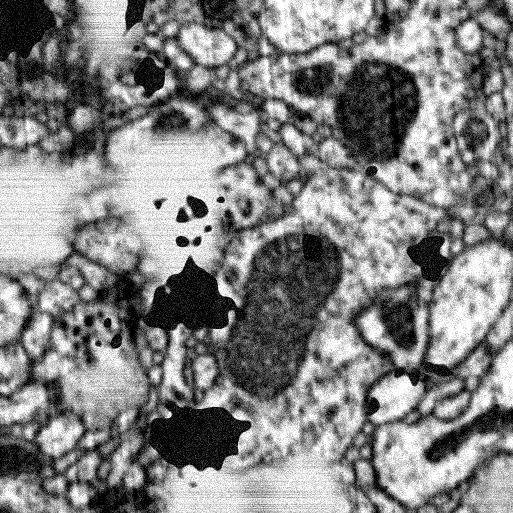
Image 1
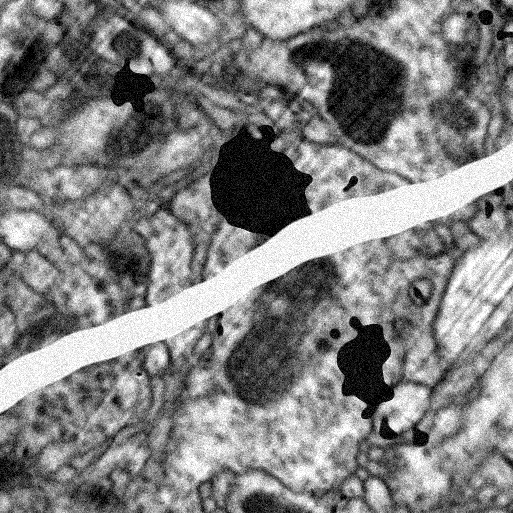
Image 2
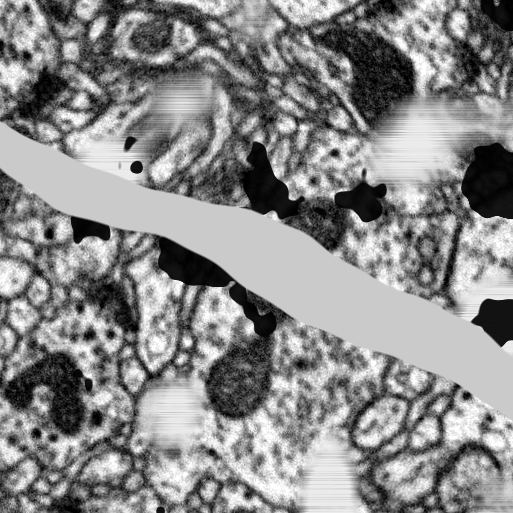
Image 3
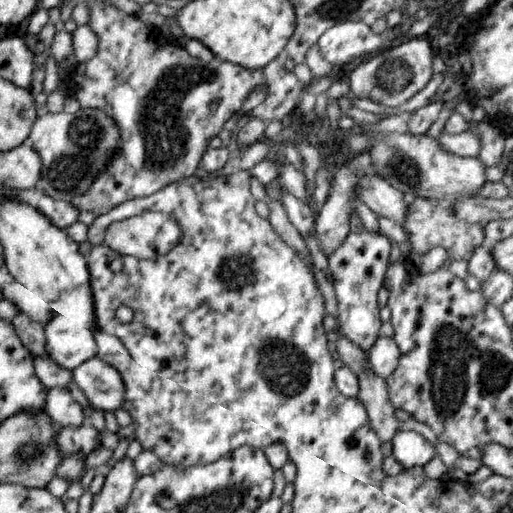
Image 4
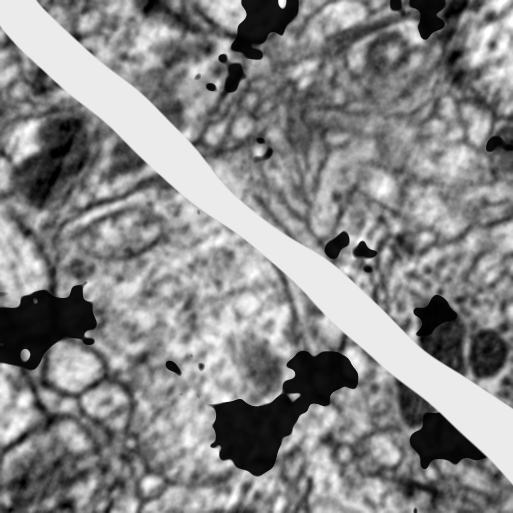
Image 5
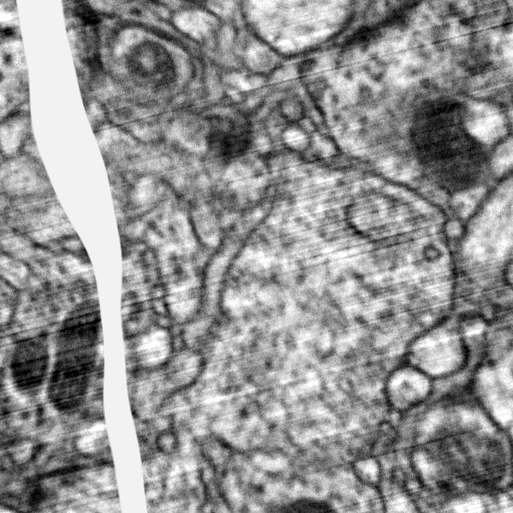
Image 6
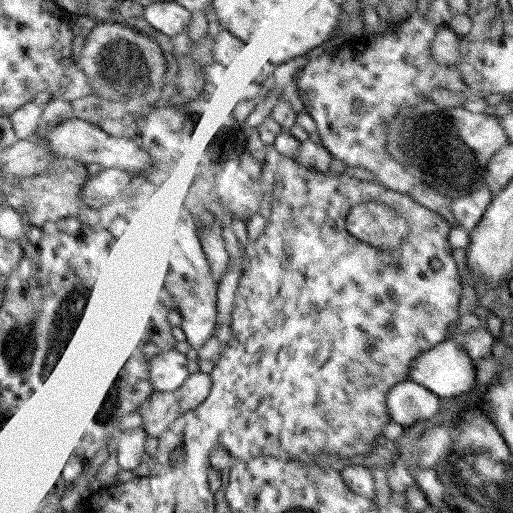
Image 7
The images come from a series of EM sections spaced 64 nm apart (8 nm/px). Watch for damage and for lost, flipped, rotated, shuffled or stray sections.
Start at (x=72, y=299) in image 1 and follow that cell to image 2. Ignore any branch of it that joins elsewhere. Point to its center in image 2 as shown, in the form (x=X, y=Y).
(x=40, y=273)

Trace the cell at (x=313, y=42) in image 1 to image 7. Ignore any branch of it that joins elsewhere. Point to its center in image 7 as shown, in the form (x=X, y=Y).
(x=265, y=7)

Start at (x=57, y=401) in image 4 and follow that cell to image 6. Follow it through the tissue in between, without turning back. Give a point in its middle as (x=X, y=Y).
(x=431, y=421)

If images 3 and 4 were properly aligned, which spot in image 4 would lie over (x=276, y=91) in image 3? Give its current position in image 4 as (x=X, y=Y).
(x=273, y=135)

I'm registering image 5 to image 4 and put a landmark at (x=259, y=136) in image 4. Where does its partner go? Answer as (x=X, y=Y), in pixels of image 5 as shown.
(x=254, y=111)

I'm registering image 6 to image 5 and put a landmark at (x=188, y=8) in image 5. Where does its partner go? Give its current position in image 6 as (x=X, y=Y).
(x=360, y=22)

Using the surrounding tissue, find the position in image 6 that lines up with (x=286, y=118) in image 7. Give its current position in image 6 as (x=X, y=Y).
(x=293, y=111)

